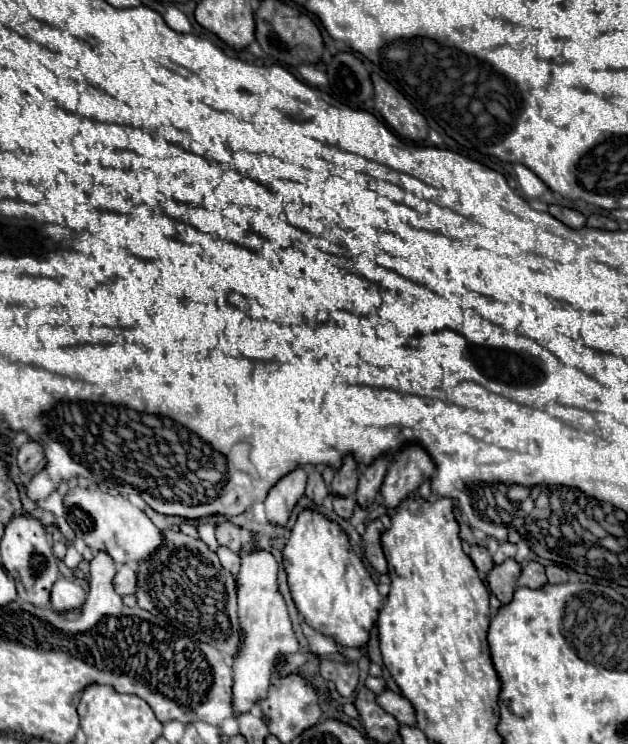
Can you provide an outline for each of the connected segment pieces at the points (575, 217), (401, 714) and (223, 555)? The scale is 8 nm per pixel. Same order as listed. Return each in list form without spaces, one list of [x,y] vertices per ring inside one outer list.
[[[550,205],[548,211],[550,211],[558,221],[562,221],[564,225],[568,225],[568,227],[572,227],[572,229],[580,229],[580,227],[586,225],[586,217],[584,217],[580,211],[576,211],[576,209],[560,207],[560,205]]]
[[[390,689],[384,691],[378,697],[378,705],[382,705],[390,715],[394,715],[402,725],[416,727],[416,709],[402,693],[396,693]]]
[[[218,547],[218,557],[220,557],[220,563],[236,575],[236,571],[238,571],[238,567],[240,567],[238,555],[236,555],[232,549],[228,549],[228,547]]]

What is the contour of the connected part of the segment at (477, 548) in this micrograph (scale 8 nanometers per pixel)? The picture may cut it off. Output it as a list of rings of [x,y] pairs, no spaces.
[[[472,545],[468,555],[470,555],[472,563],[476,565],[476,569],[478,569],[482,575],[486,575],[486,573],[494,567],[494,561],[492,561],[492,557],[490,557],[488,549],[486,549],[486,547],[482,547],[482,545]]]

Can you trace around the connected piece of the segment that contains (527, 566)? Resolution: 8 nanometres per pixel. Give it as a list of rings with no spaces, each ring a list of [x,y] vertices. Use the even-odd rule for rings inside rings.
[[[528,561],[522,567],[522,575],[518,577],[518,585],[530,587],[530,589],[538,589],[542,585],[546,585],[546,571],[544,565],[540,565],[538,561]]]

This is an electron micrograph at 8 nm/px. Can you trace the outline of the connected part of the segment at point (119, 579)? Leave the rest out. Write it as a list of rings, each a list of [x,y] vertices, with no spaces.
[[[124,563],[118,565],[116,577],[114,577],[114,589],[118,595],[132,595],[136,589],[136,577],[134,577],[134,567]]]

